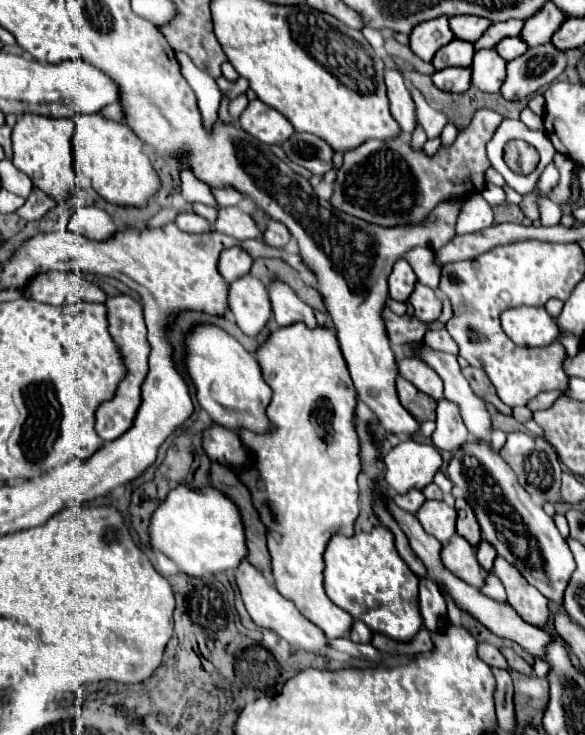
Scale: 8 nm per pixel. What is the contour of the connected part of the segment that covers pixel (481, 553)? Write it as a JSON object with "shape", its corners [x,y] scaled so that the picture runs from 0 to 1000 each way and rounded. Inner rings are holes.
{"shape":[[[822,736],[822,739],[815,741],[815,761],[819,761],[819,766],[822,766],[822,771],[826,771],[829,777],[839,777],[846,758],[850,758],[850,750],[846,750],[843,741],[836,741],[832,736]]]}

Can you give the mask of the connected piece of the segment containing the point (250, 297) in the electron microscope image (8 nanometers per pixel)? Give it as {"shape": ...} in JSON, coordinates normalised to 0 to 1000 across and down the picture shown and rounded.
{"shape":[[[429,374],[395,385],[391,418],[402,439],[426,459],[439,459],[467,431],[456,390]]]}

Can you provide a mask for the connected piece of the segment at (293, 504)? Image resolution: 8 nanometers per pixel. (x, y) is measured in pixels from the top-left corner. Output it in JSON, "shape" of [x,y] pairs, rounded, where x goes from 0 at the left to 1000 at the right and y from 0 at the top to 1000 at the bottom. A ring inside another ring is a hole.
{"shape":[[[521,439],[480,445],[477,450],[463,453],[460,461],[439,475],[439,486],[450,502],[450,513],[460,516],[460,524],[467,529],[467,543],[456,554],[456,565],[470,576],[470,586],[460,592],[439,592],[426,586],[409,589],[419,608],[439,616],[439,638],[429,638],[422,644],[415,641],[409,652],[426,663],[432,684],[446,698],[446,709],[456,717],[456,741],[474,804],[484,812],[497,815],[515,837],[549,853],[562,869],[576,869],[597,861],[603,839],[569,823],[552,801],[552,752],[569,728],[603,728],[603,712],[614,701],[610,646],[617,641],[617,630],[610,586],[603,584],[610,535],[583,483],[576,453],[566,445],[542,442],[538,448],[528,448]]]}

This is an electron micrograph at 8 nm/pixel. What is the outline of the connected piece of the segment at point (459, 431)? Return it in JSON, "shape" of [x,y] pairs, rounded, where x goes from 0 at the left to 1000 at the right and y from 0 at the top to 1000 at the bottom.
{"shape":[[[754,543],[747,548],[747,573],[744,576],[747,576],[747,584],[737,597],[747,611],[778,616],[781,611],[788,611],[788,605],[795,605],[802,600],[802,586],[795,584],[795,576],[788,573],[788,562],[785,562],[781,551],[774,551],[771,546]]]}

